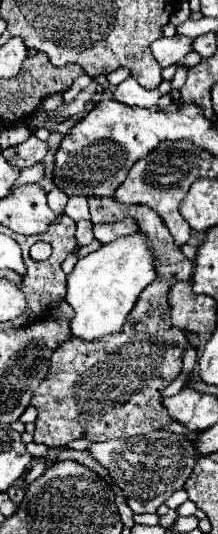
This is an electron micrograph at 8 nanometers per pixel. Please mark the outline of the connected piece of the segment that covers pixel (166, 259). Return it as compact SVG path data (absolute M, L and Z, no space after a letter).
M90 196L90 214L92 222L96 220L122 220L126 216L132 216L138 220L138 226L142 232L148 234L156 254L158 254L158 278L142 290L136 306L128 314L122 332L104 336L94 342L86 342L82 338L72 336L70 340L64 342L62 348L58 348L52 354L50 368L46 380L38 386L32 398L32 406L38 410L36 418L36 432L34 432L34 442L46 444L46 446L66 446L68 442L76 438L86 438L92 442L102 442L108 438L126 438L142 432L150 432L154 428L164 428L172 424L174 420L168 416L166 406L162 404L162 392L164 388L178 378L182 372L182 356L188 346L188 338L182 330L178 330L172 324L170 318L170 304L168 304L168 294L170 288L180 282L180 280L190 280L192 278L192 260L188 260L182 250L174 244L172 234L166 230L162 218L146 204L118 204L110 196Z

